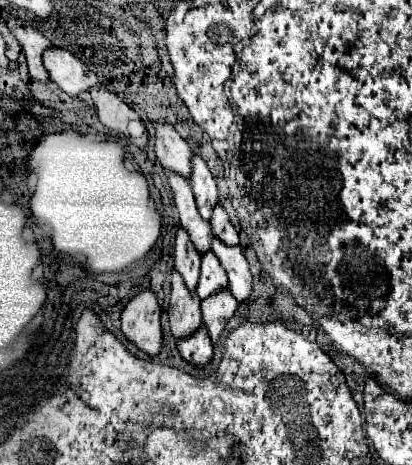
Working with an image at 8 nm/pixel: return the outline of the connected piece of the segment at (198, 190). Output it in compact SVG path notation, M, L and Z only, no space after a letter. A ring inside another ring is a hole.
M194 157L192 159L192 189L194 189L194 197L196 197L196 205L198 211L202 215L204 221L212 219L212 211L218 205L218 189L216 189L216 181L210 175L206 163L202 157Z

